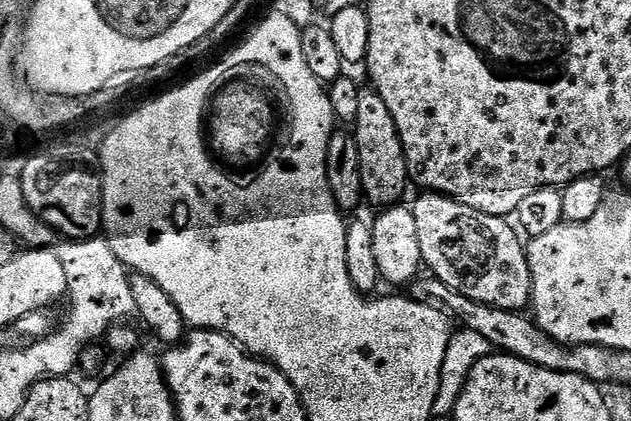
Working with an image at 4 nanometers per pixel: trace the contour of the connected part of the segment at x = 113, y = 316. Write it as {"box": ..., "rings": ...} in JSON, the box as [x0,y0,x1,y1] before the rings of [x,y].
{"box":[53,237,137,344],"rings":[[[102,237],[91,240],[72,241],[59,238],[53,249],[63,265],[67,286],[67,300],[71,302],[69,317],[64,321],[64,328],[73,328],[89,344],[108,335],[117,325],[126,323],[127,318],[137,314],[137,308],[130,288],[130,273],[119,262],[118,256],[111,250],[108,241]]]}

